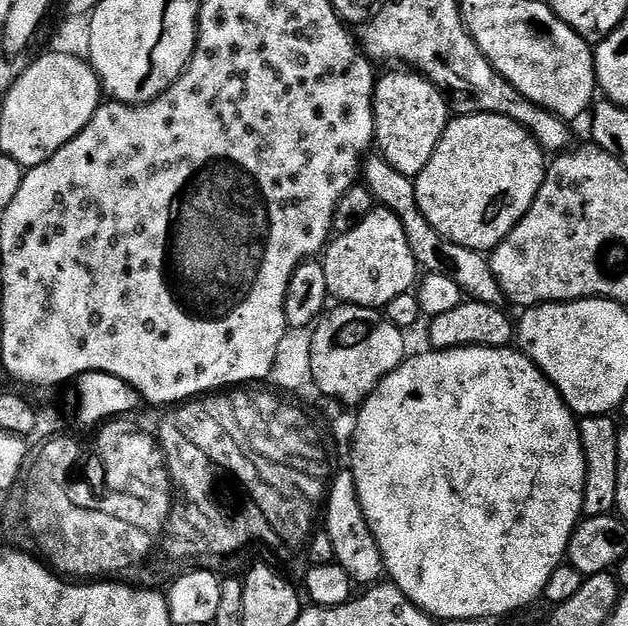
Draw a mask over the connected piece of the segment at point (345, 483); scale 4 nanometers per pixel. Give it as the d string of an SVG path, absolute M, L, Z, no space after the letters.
M344 471L331 478L328 496L326 498L326 517L328 525L326 532L330 535L330 543L334 543L335 564L344 568L346 575L357 586L372 587L385 576L382 551L378 551L378 543L368 526L366 515L362 511L362 503L358 499L358 491L354 483L354 475Z

